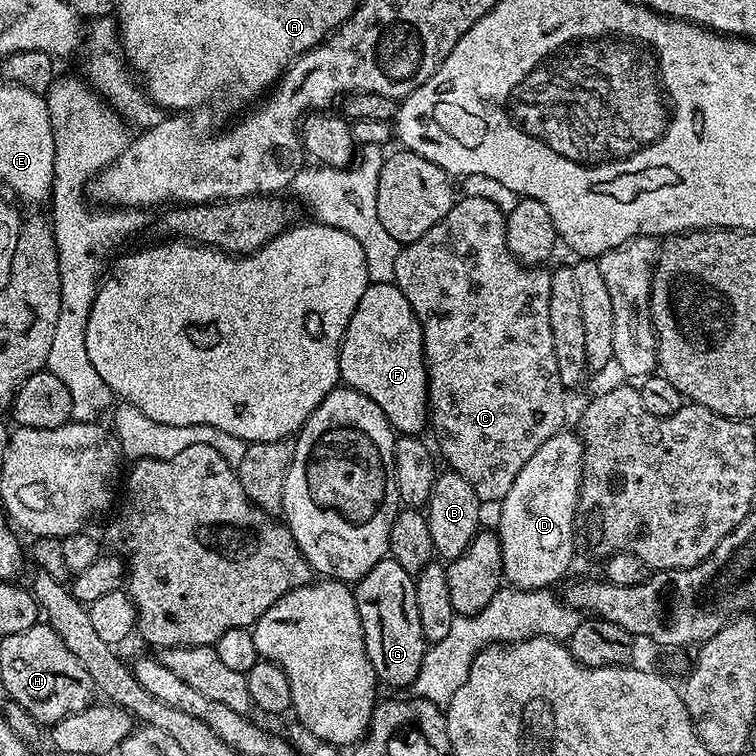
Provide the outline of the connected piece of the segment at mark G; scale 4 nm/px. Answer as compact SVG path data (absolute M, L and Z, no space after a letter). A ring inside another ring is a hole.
M385 557L368 571L354 588L356 605L363 622L363 636L367 656L374 666L377 679L394 688L411 687L421 669L422 658L427 651L427 641L421 628L421 615L418 614L415 577Z

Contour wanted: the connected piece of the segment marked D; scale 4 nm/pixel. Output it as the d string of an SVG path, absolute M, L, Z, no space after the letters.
M568 431L554 433L534 450L530 462L518 470L514 486L499 501L500 521L494 525L494 531L500 537L504 580L511 587L551 589L556 586L552 584L559 585L569 575L568 567L576 552L576 532L578 536L584 442L575 431Z

